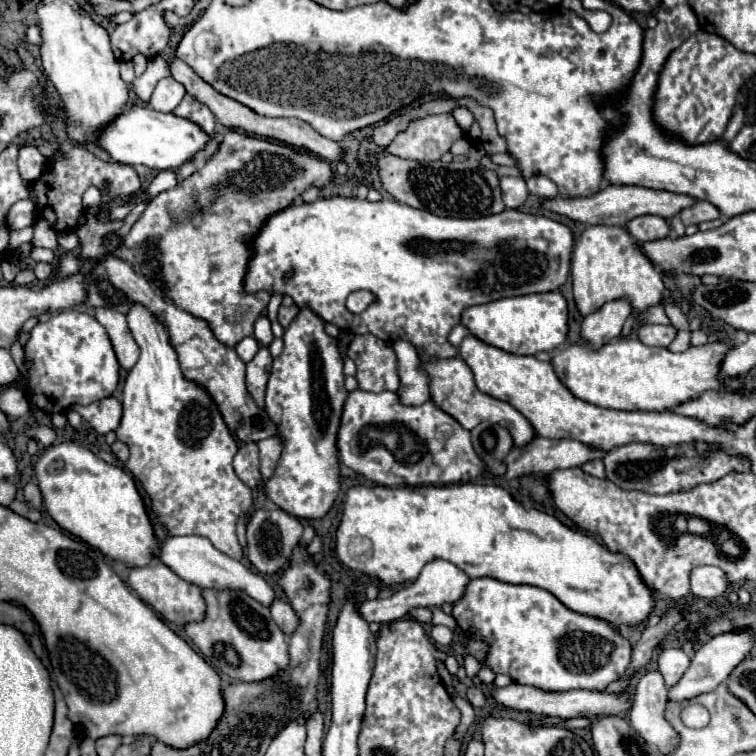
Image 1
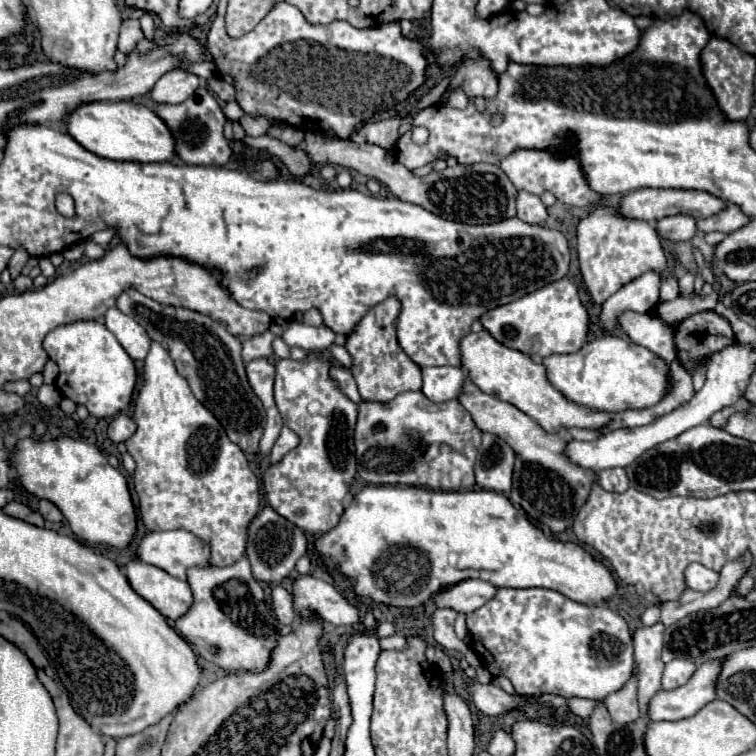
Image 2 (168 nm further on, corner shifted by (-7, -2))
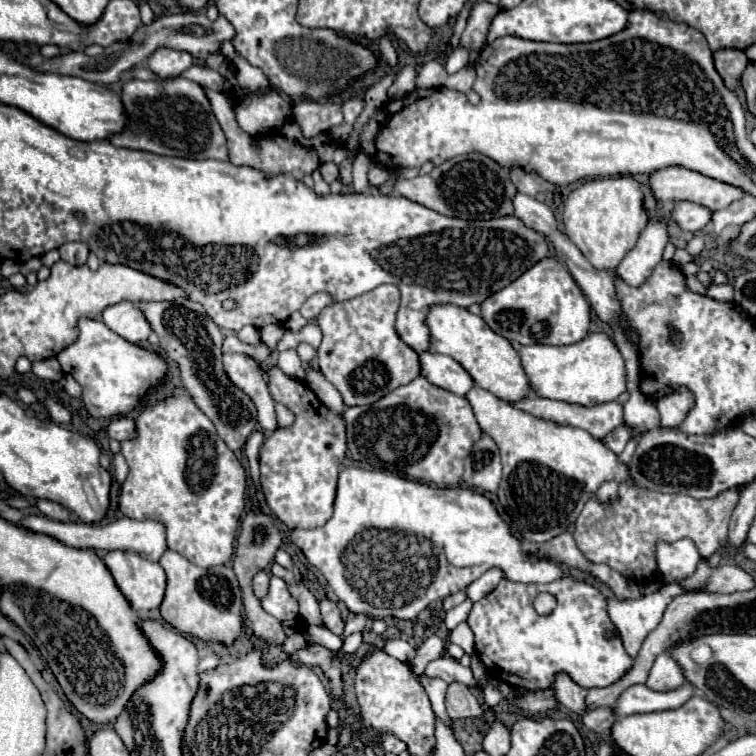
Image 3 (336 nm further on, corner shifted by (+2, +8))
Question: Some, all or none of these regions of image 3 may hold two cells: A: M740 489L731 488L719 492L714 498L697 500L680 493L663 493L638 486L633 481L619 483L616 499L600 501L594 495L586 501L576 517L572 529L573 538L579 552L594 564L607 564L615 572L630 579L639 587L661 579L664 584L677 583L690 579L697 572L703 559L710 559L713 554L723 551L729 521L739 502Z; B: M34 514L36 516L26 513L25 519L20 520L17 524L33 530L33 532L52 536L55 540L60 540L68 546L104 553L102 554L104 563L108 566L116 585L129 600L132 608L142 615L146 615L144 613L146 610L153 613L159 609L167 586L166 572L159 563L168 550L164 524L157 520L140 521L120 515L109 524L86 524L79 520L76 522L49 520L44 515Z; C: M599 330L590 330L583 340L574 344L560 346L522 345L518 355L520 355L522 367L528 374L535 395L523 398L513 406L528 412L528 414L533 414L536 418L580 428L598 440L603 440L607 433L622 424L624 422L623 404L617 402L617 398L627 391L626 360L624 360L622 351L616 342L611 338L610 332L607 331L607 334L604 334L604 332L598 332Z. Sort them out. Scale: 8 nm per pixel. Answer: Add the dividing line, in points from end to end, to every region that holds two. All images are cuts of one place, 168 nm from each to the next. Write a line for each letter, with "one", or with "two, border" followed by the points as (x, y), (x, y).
A: two, border (702, 559), (688, 538), (660, 542), (655, 547), (654, 553), (661, 578)
B: two, border (104, 553), (113, 549), (131, 551), (158, 563)
C: two, border (535, 395), (586, 406), (616, 400)

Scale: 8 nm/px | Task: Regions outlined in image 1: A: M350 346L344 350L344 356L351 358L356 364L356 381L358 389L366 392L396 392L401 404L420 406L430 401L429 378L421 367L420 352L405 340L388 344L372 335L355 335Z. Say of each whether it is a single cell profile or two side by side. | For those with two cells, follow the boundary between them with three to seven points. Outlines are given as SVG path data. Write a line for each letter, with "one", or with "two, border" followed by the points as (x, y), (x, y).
A: two, border (392, 345), (396, 356), (396, 372), (399, 380), (396, 391)

